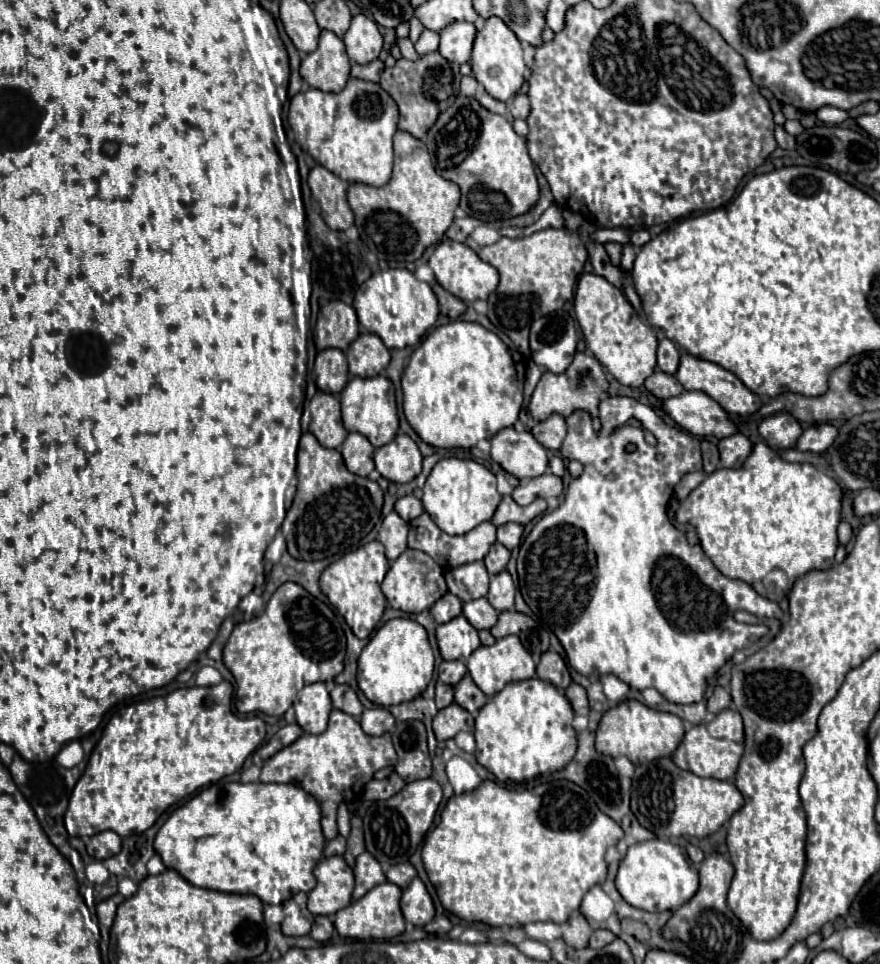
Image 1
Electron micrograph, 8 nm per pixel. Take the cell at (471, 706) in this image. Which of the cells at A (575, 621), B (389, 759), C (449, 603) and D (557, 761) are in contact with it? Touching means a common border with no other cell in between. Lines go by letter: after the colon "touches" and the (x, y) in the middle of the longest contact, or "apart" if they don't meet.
A: apart
B: apart
C: apart
D: touches (481, 707)

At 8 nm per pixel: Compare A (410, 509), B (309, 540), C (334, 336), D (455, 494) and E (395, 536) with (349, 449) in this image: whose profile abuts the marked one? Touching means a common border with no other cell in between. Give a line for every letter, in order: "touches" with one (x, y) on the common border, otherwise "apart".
A: apart
B: touches (348, 469)
C: apart
D: apart
E: apart

